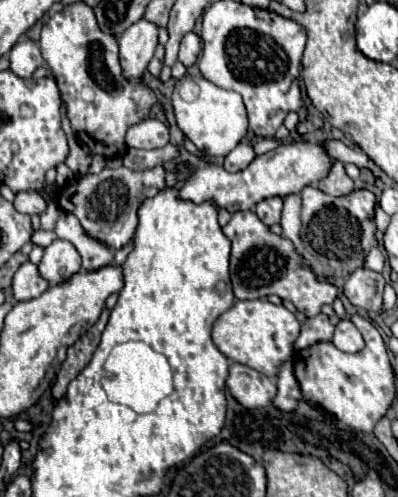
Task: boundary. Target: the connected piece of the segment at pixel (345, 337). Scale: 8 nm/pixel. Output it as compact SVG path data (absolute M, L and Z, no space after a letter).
M340 320L336 326L332 344L342 352L354 354L354 352L360 352L364 348L364 338L350 320Z

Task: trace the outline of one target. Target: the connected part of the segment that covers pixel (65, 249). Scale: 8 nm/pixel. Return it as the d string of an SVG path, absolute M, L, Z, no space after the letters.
M54 240L46 250L38 264L40 274L54 286L58 282L64 282L74 272L78 272L80 266L80 254L68 240Z

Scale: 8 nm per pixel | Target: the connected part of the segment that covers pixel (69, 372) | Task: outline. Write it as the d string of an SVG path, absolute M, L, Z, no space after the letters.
M106 308L100 316L100 320L84 334L80 336L70 348L68 348L68 358L66 362L62 364L58 376L56 376L56 382L52 386L52 396L56 400L60 400L64 394L66 394L66 388L68 384L72 382L72 378L76 378L76 374L80 374L80 370L84 370L84 366L90 362L96 346L100 344L100 336L104 332L104 326L108 322L108 316L110 316L110 310Z

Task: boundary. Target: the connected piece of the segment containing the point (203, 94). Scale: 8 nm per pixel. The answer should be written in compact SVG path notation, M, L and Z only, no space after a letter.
M185 75L184 77L186 77L186 76L189 76L192 78L192 80L195 82L195 84L198 86L198 88L200 88L200 92L198 92L198 96L196 98L180 98L180 93L178 90L179 81L175 85L175 88L174 88L174 91L172 94L172 105L173 105L173 109L174 109L174 114L176 114L176 122L178 122L178 128L180 128L180 130L182 130L182 132L184 132L184 136L186 136L186 138L188 138L188 140L190 140L190 142L194 142L194 144L196 144L196 146L198 146L198 148L200 148L200 150L204 150L204 152L206 152L206 154L208 154L208 156L212 156L212 158L216 158L216 156L226 156L226 154L228 154L228 152L230 152L230 150L234 150L234 148L236 148L236 144L238 144L238 142L240 142L240 140L242 140L242 138L244 138L244 136L246 136L246 132L248 132L248 118L246 118L246 108L244 108L244 104L242 104L242 98L240 98L240 94L236 94L236 92L232 92L232 90L224 90L224 88L218 88L218 86L216 86L216 84L212 84L212 82L208 82L208 80L204 80L204 78L202 76Z

